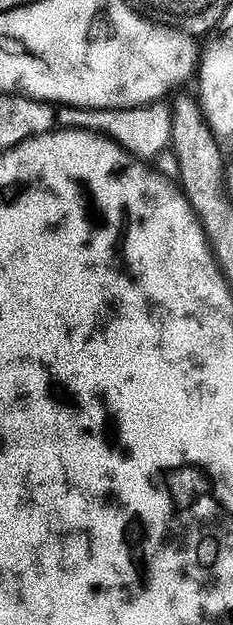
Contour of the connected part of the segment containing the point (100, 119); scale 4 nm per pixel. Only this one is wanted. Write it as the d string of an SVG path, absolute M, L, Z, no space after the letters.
M164 102L151 103L144 107L128 110L80 109L78 106L58 106L56 125L59 129L91 130L104 134L124 147L130 154L143 160L152 160L156 154L171 145L173 132L173 109Z

